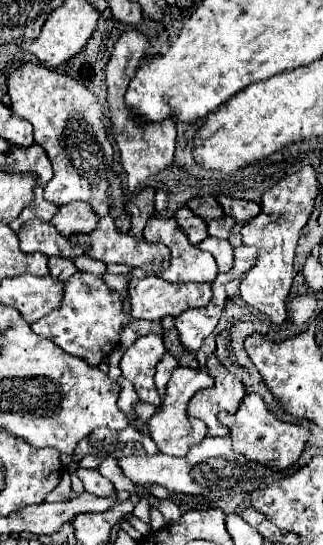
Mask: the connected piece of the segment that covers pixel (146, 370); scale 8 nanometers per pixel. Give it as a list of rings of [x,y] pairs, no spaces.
[[[147,334],[141,336],[131,348],[127,348],[119,362],[123,378],[133,382],[141,402],[149,402],[153,406],[161,406],[161,396],[157,394],[153,376],[155,366],[163,354],[165,346],[161,334]]]

